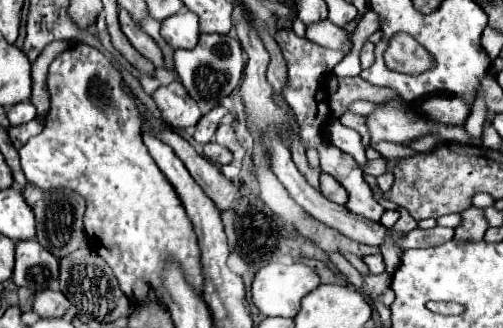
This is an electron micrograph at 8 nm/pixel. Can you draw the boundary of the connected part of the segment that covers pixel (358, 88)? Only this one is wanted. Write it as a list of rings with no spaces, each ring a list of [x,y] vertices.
[[[344,77],[344,79],[338,79],[338,81],[340,81],[340,87],[334,95],[330,95],[330,101],[328,101],[334,117],[344,115],[351,103],[358,101],[358,99],[380,103],[380,101],[386,101],[386,97],[398,95],[392,89],[370,85],[368,81],[362,81],[362,77]]]

